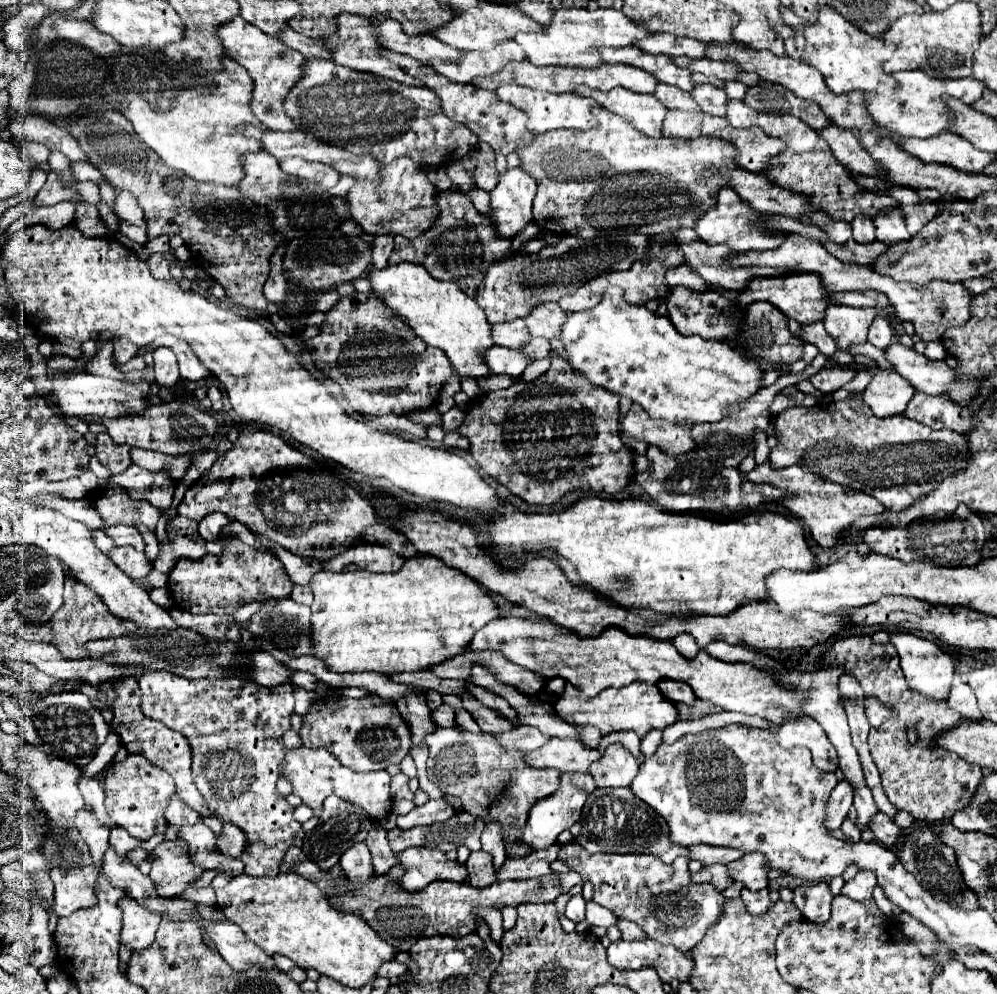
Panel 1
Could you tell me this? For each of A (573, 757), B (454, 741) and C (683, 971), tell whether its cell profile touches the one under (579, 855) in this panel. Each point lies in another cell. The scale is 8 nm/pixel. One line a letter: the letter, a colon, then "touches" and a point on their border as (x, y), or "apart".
A: apart
B: apart
C: touches (666, 944)

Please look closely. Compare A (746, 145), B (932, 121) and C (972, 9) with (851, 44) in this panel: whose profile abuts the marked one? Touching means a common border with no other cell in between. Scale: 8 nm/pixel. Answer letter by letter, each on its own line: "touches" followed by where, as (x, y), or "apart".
A: apart
B: touches (887, 94)
C: touches (893, 53)

